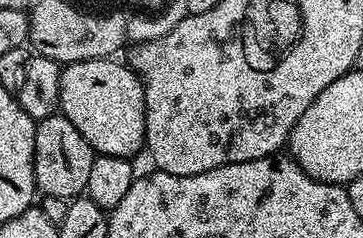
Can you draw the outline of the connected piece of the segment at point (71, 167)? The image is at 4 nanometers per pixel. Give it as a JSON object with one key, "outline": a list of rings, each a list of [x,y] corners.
{"outline":[[[54,115],[36,122],[35,151],[33,152],[33,174],[38,190],[47,197],[72,199],[85,193],[87,179],[91,175],[93,149],[75,131],[75,123],[63,115]]]}

